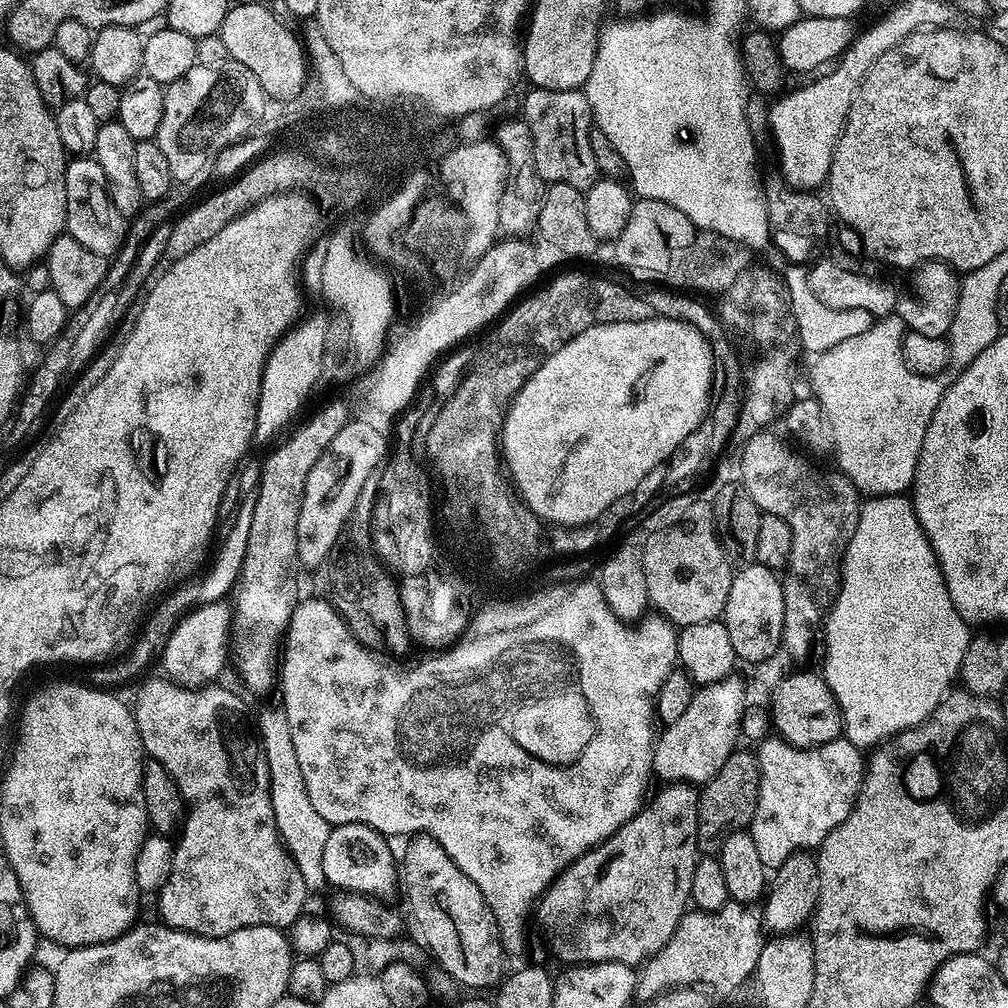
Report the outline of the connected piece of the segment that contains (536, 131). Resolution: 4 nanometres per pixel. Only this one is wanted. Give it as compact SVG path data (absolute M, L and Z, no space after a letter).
M532 88L524 96L522 118L533 136L534 161L538 174L548 184L569 184L586 190L598 179L591 132L594 129L592 105L580 90Z

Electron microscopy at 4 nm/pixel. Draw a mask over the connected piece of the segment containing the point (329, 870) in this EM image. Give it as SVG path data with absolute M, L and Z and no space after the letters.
M344 823L331 827L325 839L325 853L322 854L322 868L325 881L344 892L379 895L394 884L398 868L394 866L391 844L387 837L368 824Z

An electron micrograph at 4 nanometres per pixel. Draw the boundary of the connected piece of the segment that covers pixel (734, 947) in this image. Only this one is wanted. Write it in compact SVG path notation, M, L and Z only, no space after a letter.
M729 902L717 912L689 910L668 945L644 961L635 999L652 996L652 992L660 992L660 984L676 984L676 980L708 980L708 984L720 984L720 988L732 988L732 984L740 987L757 968L765 943L764 921L751 904Z

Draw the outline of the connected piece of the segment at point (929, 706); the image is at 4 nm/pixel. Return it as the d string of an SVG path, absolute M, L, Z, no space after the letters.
M895 494L892 496L873 496L863 501L858 518L858 530L854 530L854 538L850 538L850 546L846 546L844 562L840 565L840 588L836 591L836 598L822 621L822 629L824 628L824 668L822 667L822 675L840 707L840 713L844 719L843 735L851 744L856 745L861 750L869 750L868 748L872 747L875 749L877 746L899 736L901 732L918 728L924 721L929 720L936 713L936 708L944 701L944 697L953 691L960 675L962 658L973 638L973 633L968 632L969 621L961 616L955 601L952 600L941 562L933 548L932 541L929 539L929 533L921 523L917 505L911 499L908 501L908 498L904 494Z

